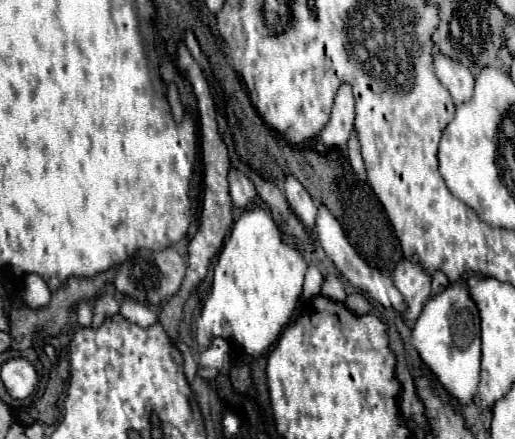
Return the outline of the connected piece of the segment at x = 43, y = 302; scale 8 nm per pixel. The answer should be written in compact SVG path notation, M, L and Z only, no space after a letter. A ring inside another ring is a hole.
M29 274L25 280L25 302L33 308L43 308L49 304L49 300L51 300L51 290L47 282L37 274Z

